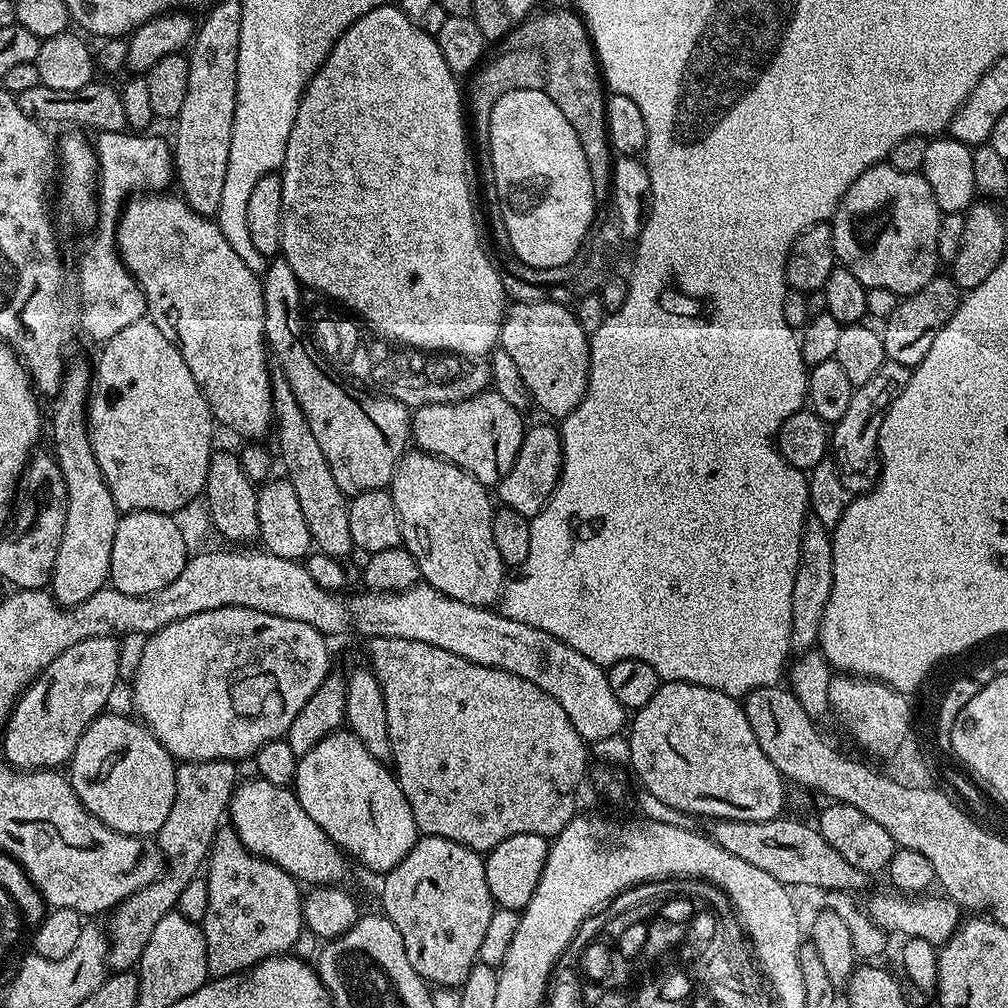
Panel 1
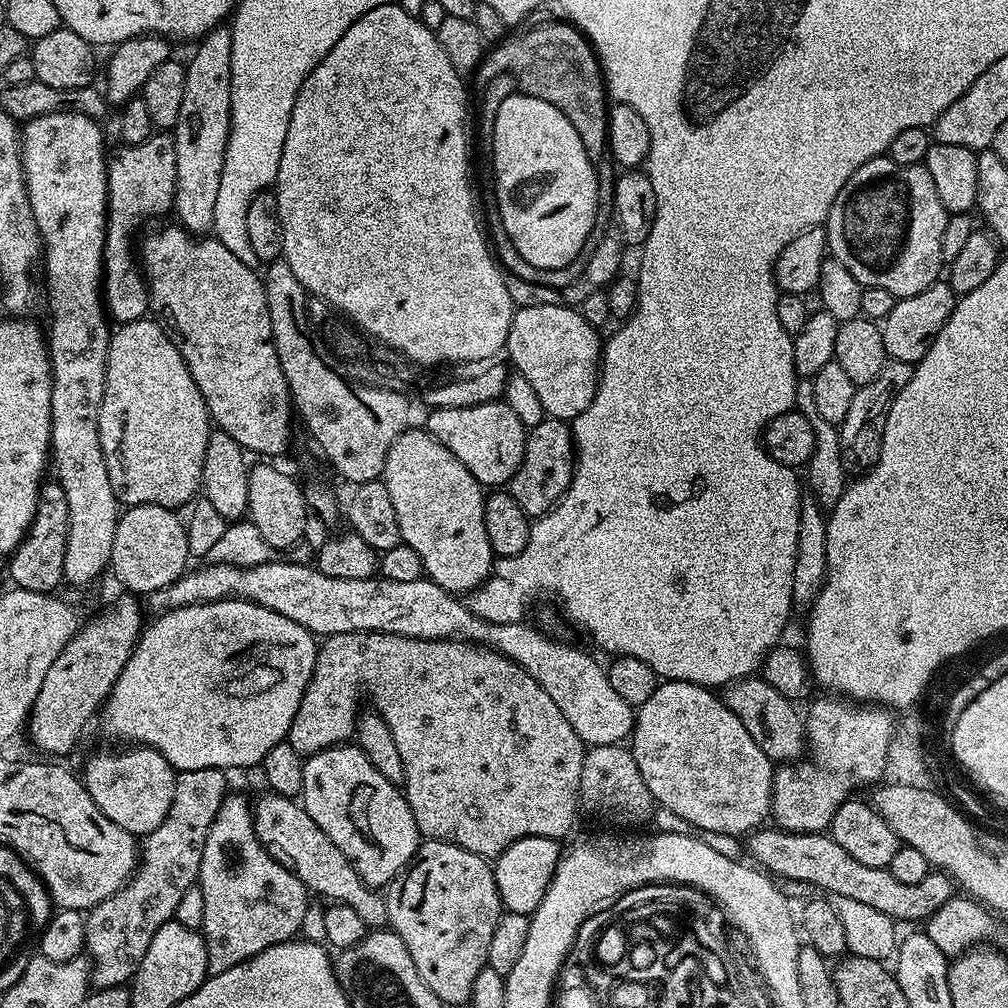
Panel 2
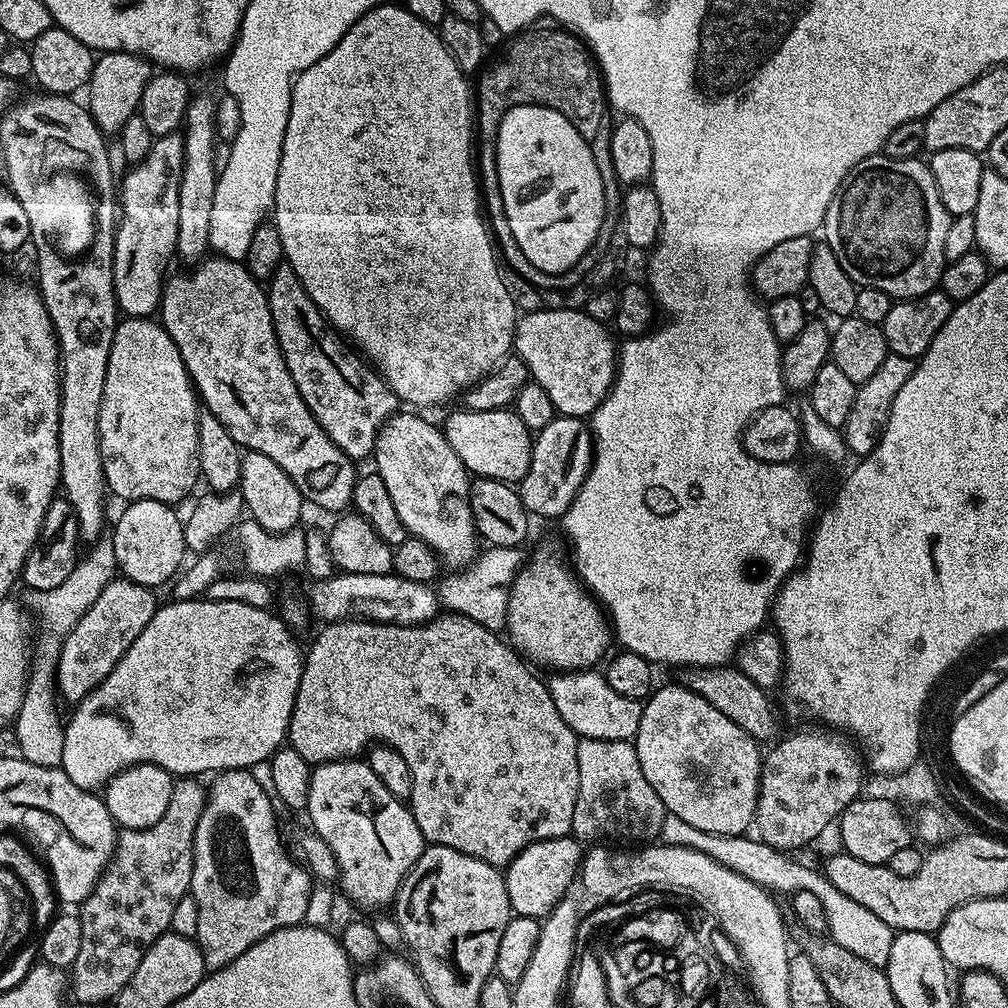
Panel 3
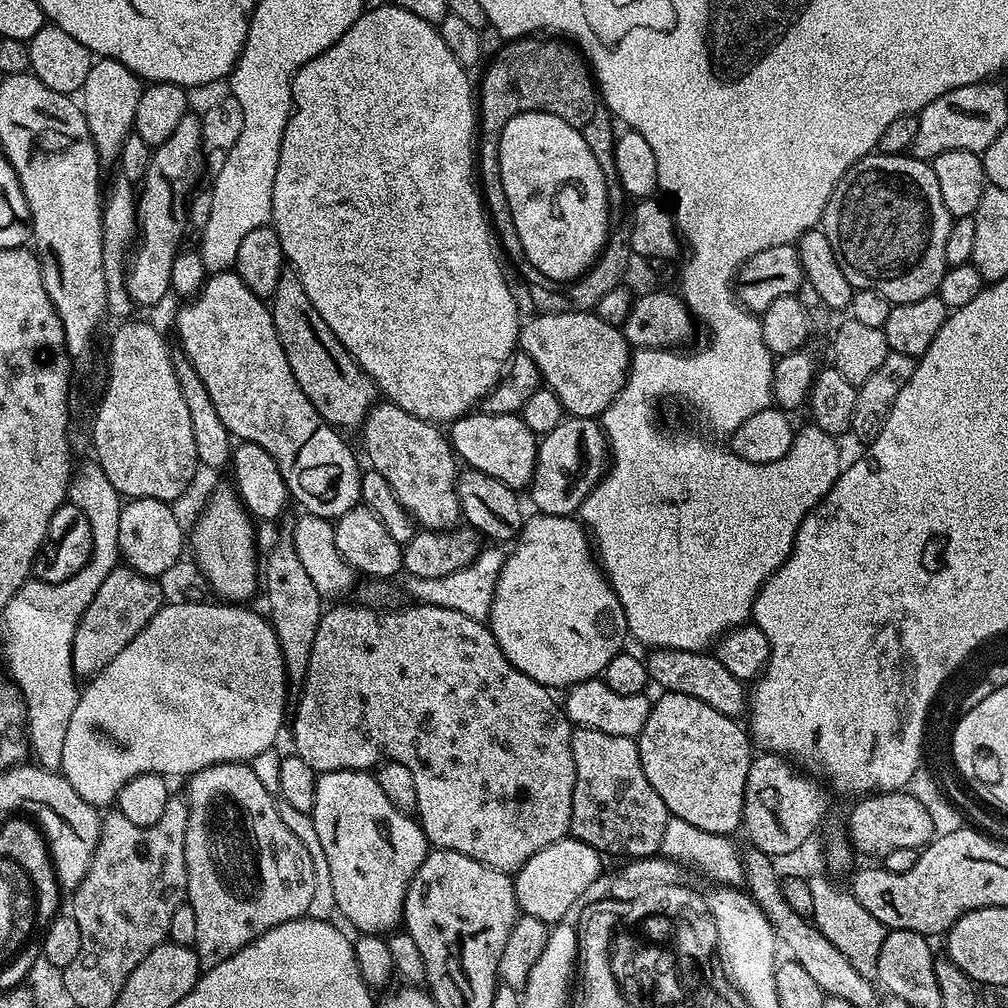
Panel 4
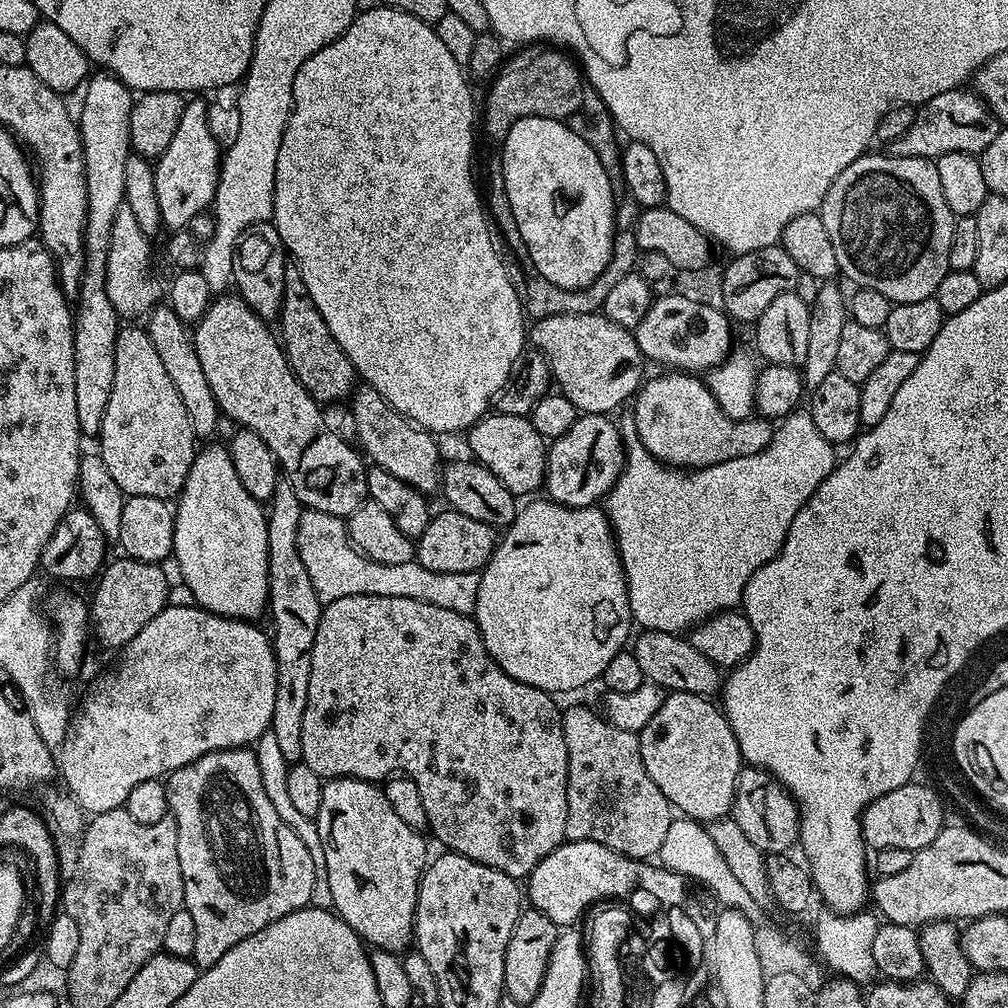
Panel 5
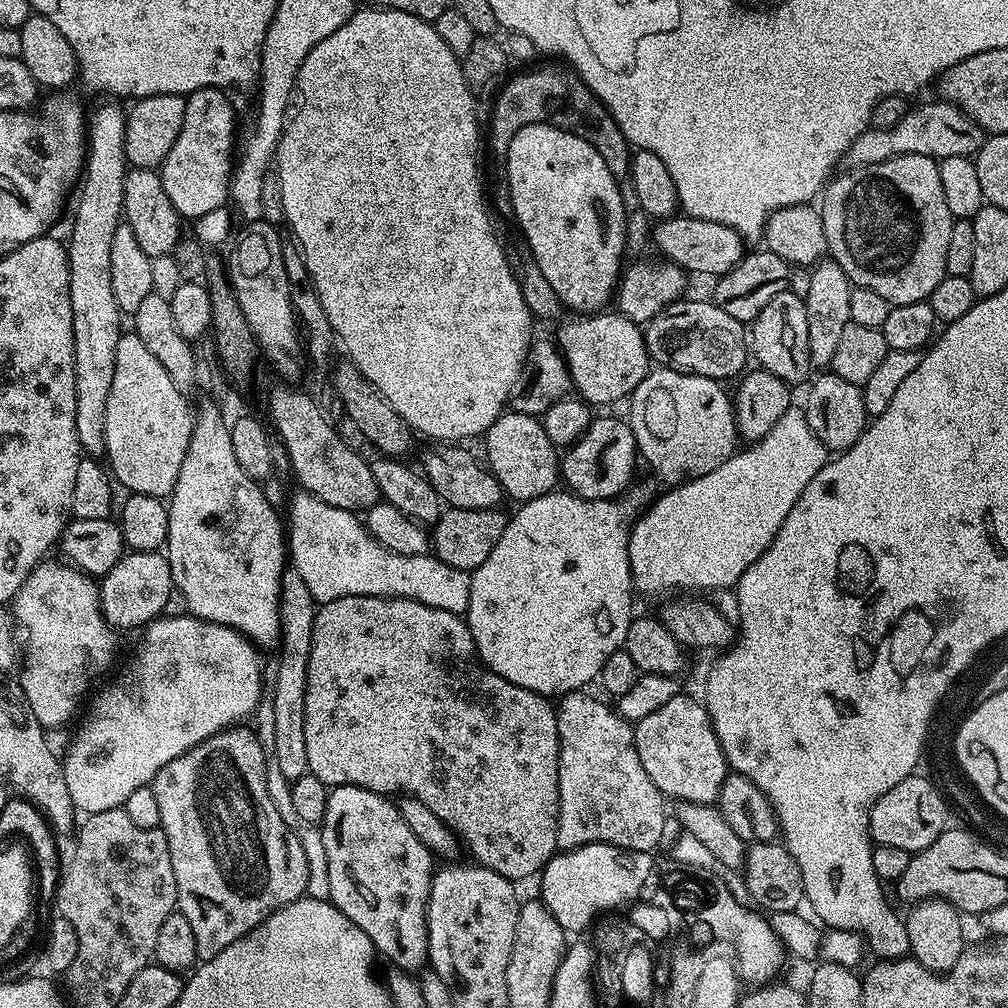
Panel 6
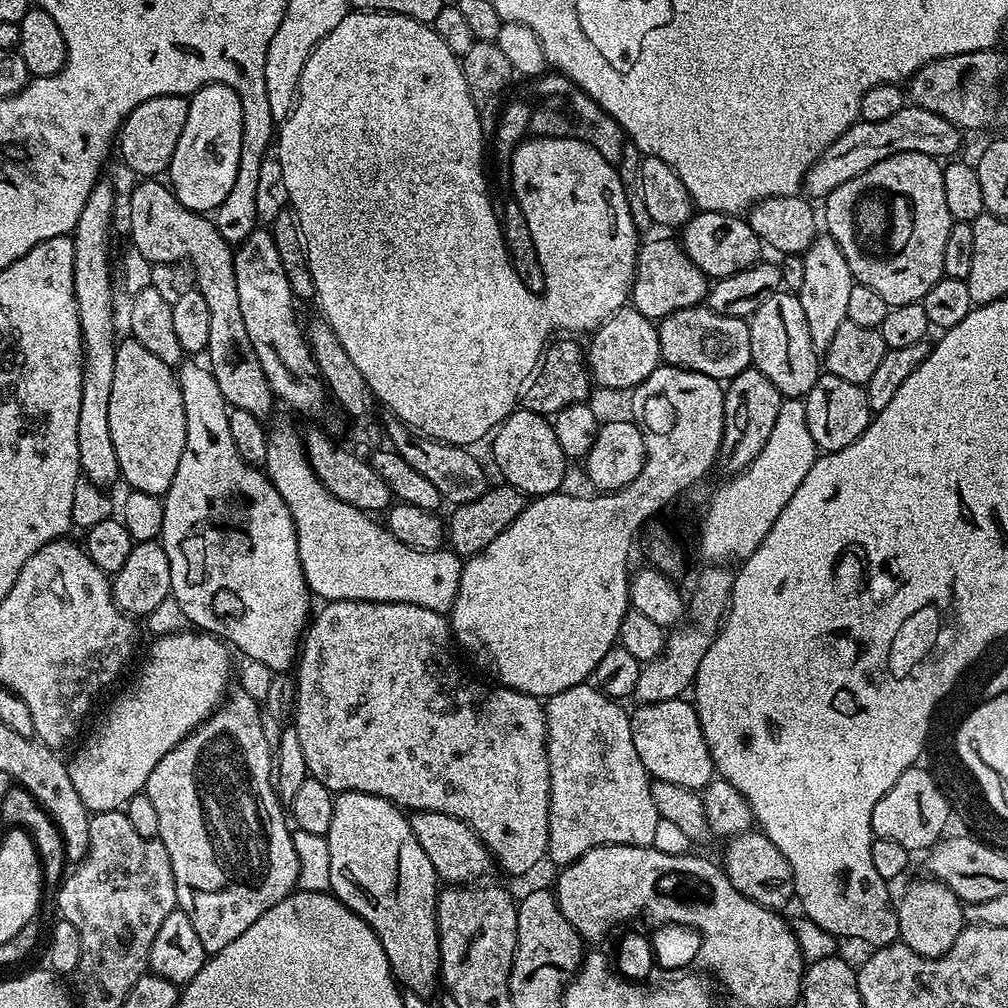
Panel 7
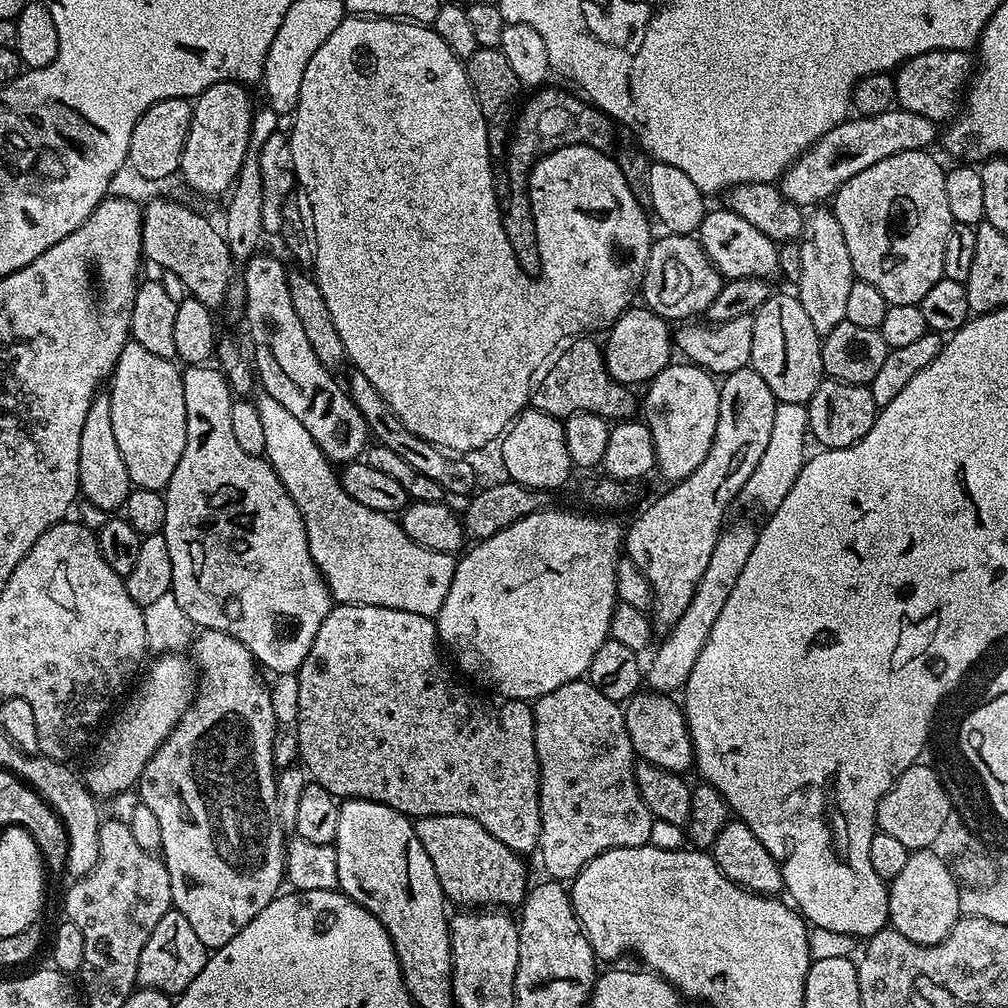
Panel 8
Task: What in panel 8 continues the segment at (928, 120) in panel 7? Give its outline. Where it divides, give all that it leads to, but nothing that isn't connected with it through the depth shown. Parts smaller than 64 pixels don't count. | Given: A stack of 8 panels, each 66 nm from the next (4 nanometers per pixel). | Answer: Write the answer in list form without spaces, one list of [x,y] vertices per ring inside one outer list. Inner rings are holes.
[[[893,106],[877,116],[843,120],[834,126],[834,130],[818,138],[818,142],[814,142],[788,167],[778,181],[780,193],[790,202],[801,206],[823,205],[831,201],[838,189],[854,178],[854,174],[862,174],[866,166],[874,166],[874,162],[882,162],[882,158],[890,158],[899,152],[931,149],[931,144],[938,140],[936,128],[937,121],[922,118],[922,114],[910,114],[899,106]]]

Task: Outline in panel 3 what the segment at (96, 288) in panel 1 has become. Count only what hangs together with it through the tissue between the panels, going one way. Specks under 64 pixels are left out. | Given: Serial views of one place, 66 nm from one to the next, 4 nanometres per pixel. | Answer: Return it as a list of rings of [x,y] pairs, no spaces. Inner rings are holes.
[[[180,132],[157,136],[150,150],[139,164],[128,168],[118,184],[118,212],[122,219],[116,229],[116,241],[112,247],[112,289],[116,295],[116,307],[125,317],[148,318],[159,309],[160,296],[164,292],[168,259],[176,256],[178,242],[178,186],[180,171],[184,165],[184,138]]]

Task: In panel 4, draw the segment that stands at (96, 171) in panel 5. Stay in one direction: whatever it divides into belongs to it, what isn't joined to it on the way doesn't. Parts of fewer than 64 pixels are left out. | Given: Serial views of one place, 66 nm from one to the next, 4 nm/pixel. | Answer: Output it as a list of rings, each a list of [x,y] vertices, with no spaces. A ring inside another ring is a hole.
[[[93,59],[90,74],[86,74],[82,89],[82,107],[86,126],[90,126],[90,138],[94,138],[94,146],[101,161],[119,161],[126,138],[133,135],[138,114],[138,98],[142,98],[144,90],[145,85],[140,77],[122,66],[122,62]]]

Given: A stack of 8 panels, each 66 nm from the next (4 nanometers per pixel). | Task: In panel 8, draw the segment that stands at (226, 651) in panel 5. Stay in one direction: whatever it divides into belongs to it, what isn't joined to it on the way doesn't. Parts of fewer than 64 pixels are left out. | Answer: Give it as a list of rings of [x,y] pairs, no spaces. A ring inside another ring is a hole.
[[[173,651],[157,655],[154,660],[156,661],[152,665],[147,665],[149,668],[148,673],[147,668],[143,673],[144,681],[135,685],[136,693],[125,702],[124,709],[116,717],[111,717],[112,725],[96,748],[88,773],[83,773],[84,783],[97,798],[119,797],[128,792],[126,790],[131,784],[133,787],[139,781],[146,762],[150,762],[158,746],[162,746],[162,742],[174,730],[174,726],[191,703],[192,664],[189,657],[179,651]]]

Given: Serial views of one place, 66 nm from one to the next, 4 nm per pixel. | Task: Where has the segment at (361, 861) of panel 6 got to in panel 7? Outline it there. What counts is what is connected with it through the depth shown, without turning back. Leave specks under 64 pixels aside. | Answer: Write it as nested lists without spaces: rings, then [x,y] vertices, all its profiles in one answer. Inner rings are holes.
[[[341,792],[333,802],[333,817],[326,835],[330,854],[331,895],[358,914],[378,934],[392,974],[404,992],[431,997],[440,979],[440,931],[436,921],[438,877],[426,850],[414,838],[408,816],[397,805],[380,796],[361,792]]]

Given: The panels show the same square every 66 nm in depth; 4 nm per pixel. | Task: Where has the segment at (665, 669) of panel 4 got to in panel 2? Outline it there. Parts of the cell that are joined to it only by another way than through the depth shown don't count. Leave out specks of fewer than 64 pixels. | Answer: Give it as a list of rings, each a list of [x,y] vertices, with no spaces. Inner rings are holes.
[[[759,675],[749,676],[747,680],[732,681],[723,689],[722,699],[725,706],[738,714],[738,722],[746,726],[750,738],[758,742],[762,754],[766,754],[769,760],[796,762],[805,755],[804,718],[801,709],[796,709],[799,707],[789,697],[770,686]]]

